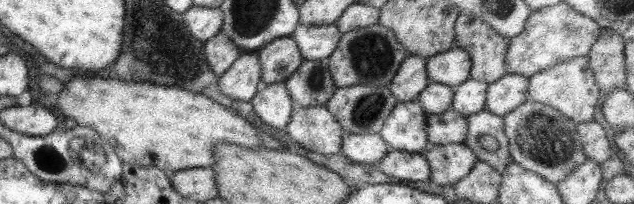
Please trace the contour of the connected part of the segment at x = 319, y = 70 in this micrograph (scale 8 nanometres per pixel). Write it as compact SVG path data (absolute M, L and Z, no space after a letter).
M328 59L306 61L283 81L292 103L299 107L322 105L332 97L335 85L327 68Z

